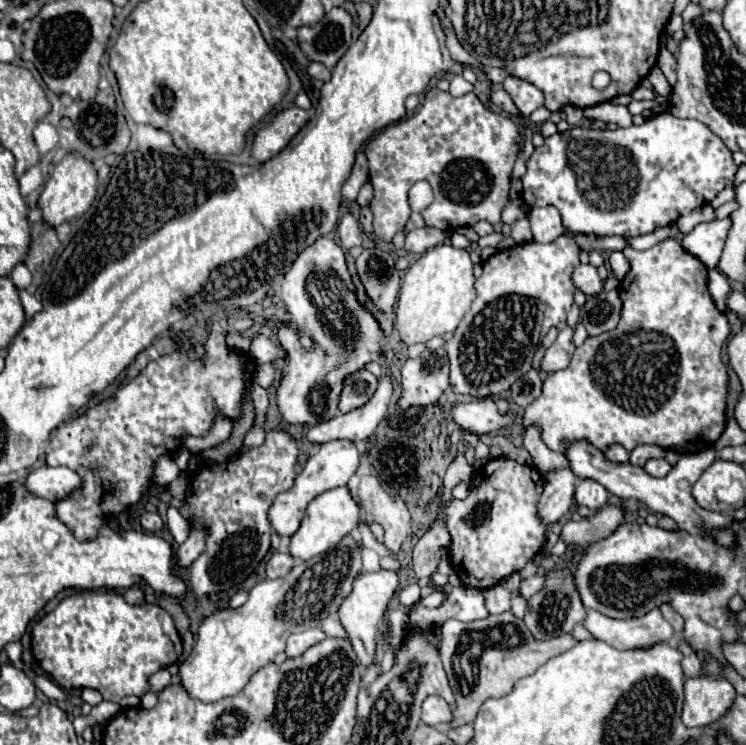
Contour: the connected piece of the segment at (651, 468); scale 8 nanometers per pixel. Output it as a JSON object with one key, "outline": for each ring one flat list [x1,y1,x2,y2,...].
{"outline":[[650,459,646,465,644,465,644,471,650,473,652,477,664,477,668,475,668,471,672,471,674,465,670,465,666,459]]}

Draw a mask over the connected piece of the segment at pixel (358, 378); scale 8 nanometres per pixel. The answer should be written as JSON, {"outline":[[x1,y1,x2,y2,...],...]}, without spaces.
{"outline":[[362,369,344,381,344,391,340,395,340,413,350,413,370,401,378,387,378,377]]}

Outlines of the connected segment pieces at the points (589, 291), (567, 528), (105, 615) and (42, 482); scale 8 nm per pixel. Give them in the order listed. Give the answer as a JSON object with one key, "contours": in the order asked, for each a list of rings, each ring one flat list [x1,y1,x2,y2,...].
{"contours":[[[578,265,572,273,572,283,576,289,580,289,584,295,598,295,602,291,602,279,598,277,596,267]],[[606,505,594,513,596,515,580,521,568,521,562,527,560,537,566,541,566,545,576,543,578,547,582,547,584,543,596,543,596,539,604,539,612,535,612,531,624,519,624,511,618,505]],[[81,590,62,600,42,625,36,625,32,653,60,687,90,687,100,691,106,701,118,703,124,695,148,693,148,677,178,661,182,639,172,617,160,605,128,605,121,594]],[[40,467,34,469,26,479,28,491,32,491,36,497,52,501,66,499,68,495,72,495,72,491,80,489,82,485,84,479,68,467]]]}

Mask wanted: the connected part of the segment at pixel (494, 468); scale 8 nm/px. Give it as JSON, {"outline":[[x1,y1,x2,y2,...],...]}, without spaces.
{"outline":[[500,457,476,471,466,499,452,499,444,507,442,519,450,533,450,561,464,587,494,587,510,573,524,569,542,549,546,529,536,515,540,495,542,475,534,467]]}

